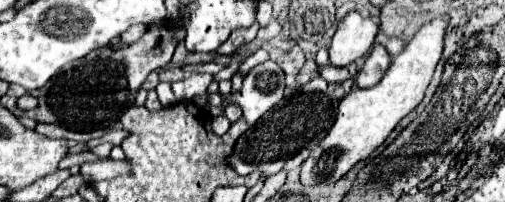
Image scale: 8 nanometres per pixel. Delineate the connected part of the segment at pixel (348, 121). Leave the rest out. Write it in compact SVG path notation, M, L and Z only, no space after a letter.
M442 16L422 26L418 34L412 38L412 42L402 50L402 54L392 60L388 74L380 80L380 84L376 84L374 88L354 86L352 92L346 94L346 98L338 106L334 126L302 164L300 182L304 186L334 184L340 178L344 178L356 162L366 160L372 154L372 150L376 150L390 136L396 124L422 102L426 86L430 84L434 68L442 54L446 22L448 18Z

